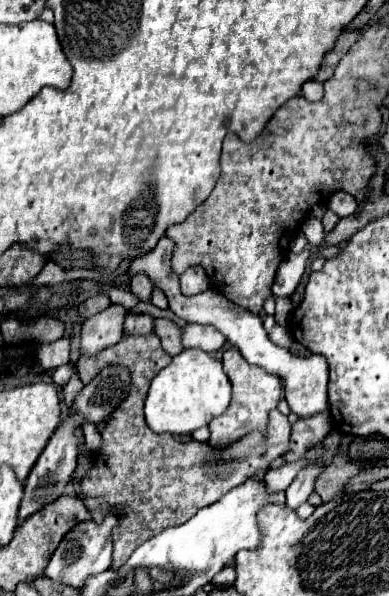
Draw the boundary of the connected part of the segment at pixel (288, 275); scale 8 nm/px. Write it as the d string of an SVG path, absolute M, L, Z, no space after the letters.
M307 242L307 246L303 248L303 252L287 254L287 260L279 264L277 276L275 276L275 284L273 284L273 296L291 296L291 292L297 288L303 270L305 270L305 262L311 254L311 244Z

